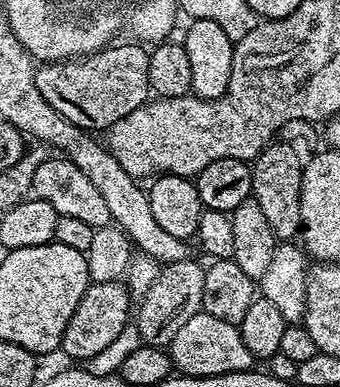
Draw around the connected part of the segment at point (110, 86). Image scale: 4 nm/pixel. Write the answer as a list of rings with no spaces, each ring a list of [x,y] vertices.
[[[114,42],[112,45],[102,47],[93,55],[86,55],[79,59],[66,59],[60,63],[41,63],[36,68],[35,85],[39,85],[39,93],[43,93],[47,105],[51,105],[55,113],[67,117],[67,121],[71,121],[86,133],[98,133],[97,131],[105,133],[123,117],[135,113],[135,109],[150,102],[151,92],[147,77],[149,51],[140,42],[128,42]]]

